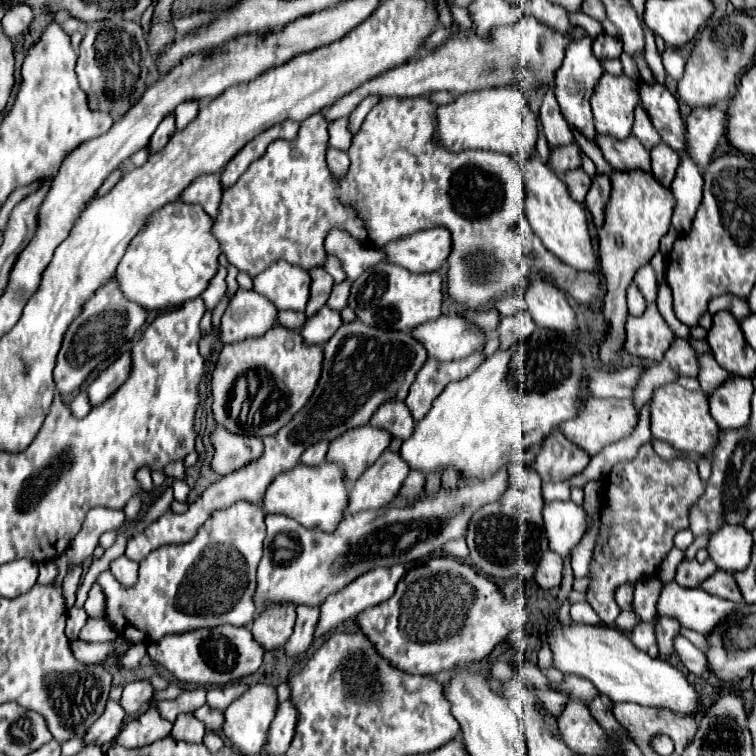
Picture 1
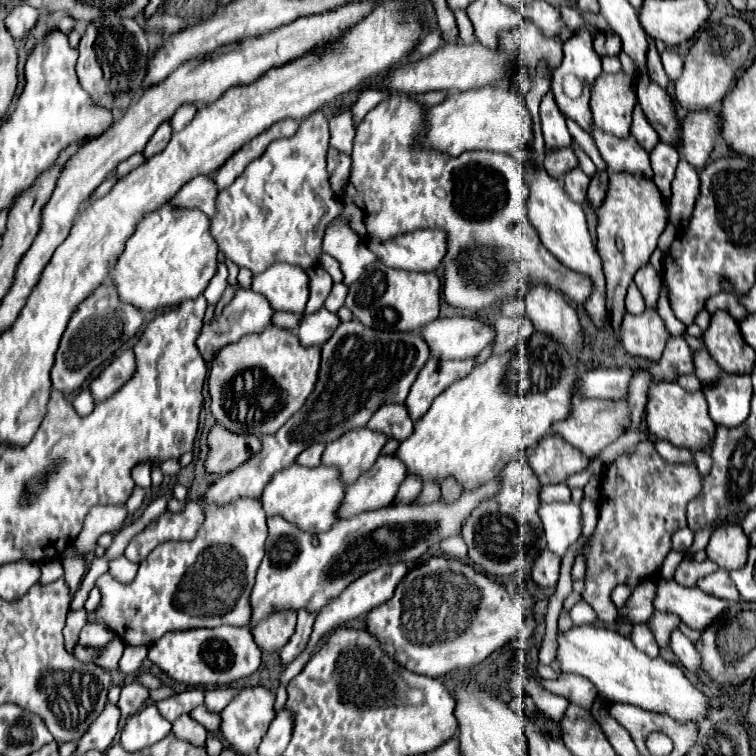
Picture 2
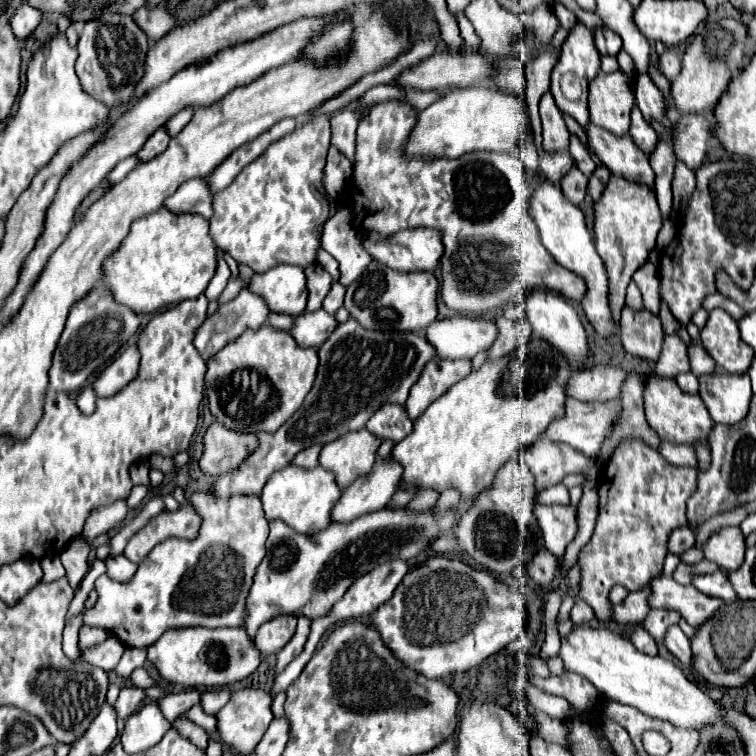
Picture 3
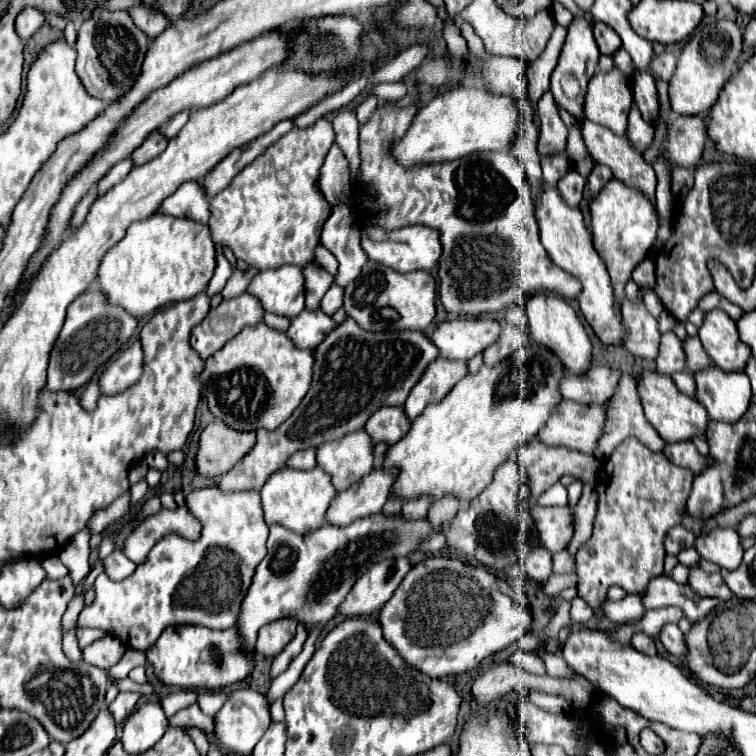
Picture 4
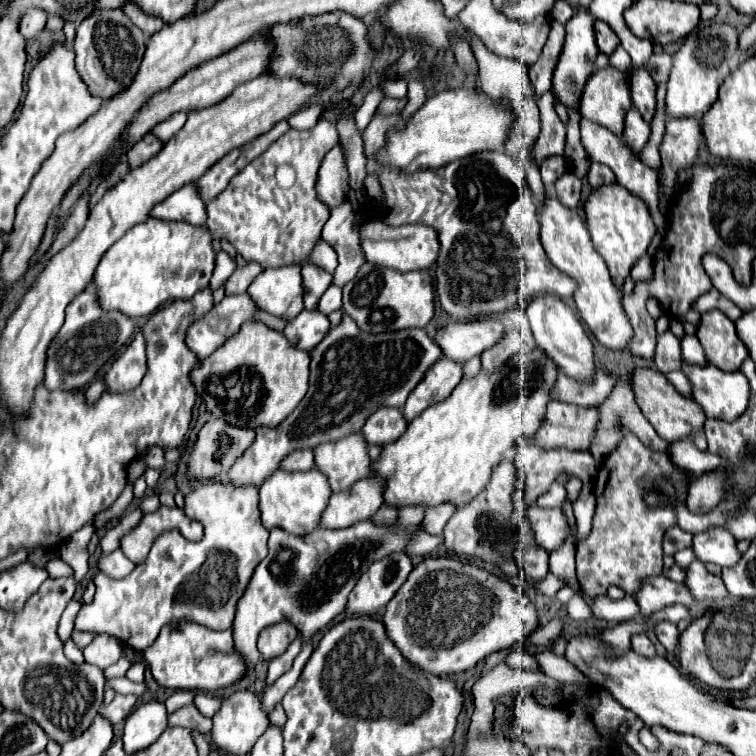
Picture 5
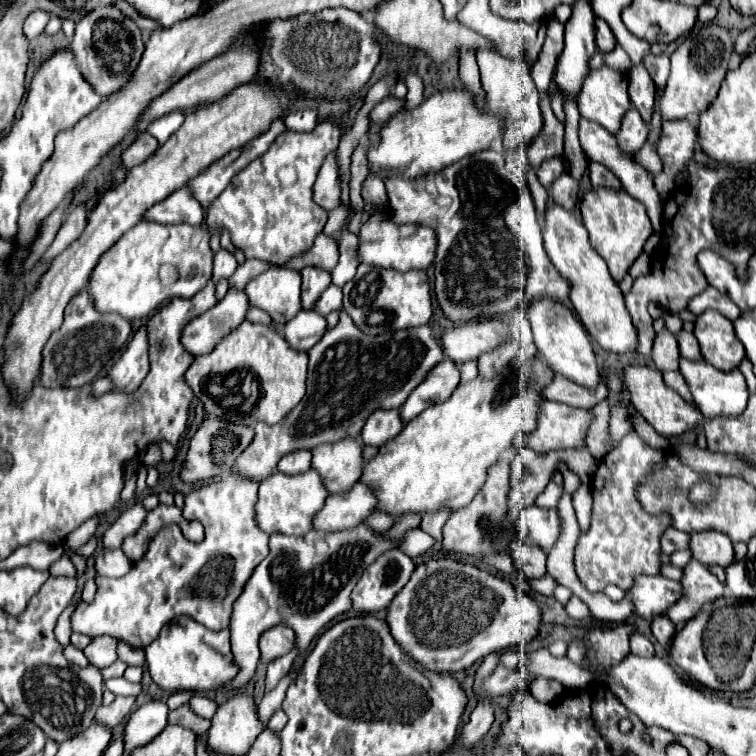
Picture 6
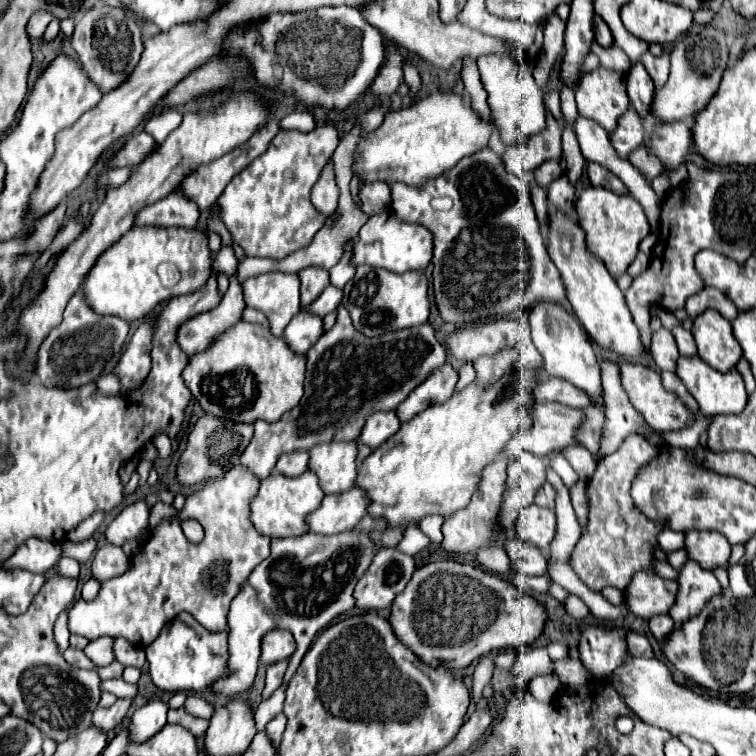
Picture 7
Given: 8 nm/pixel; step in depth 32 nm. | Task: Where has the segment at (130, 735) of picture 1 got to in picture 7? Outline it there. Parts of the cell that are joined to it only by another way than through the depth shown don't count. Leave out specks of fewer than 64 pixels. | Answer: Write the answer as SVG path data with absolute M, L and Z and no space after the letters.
M160 700L149 701L136 710L130 722L132 740L146 742L156 732L160 732L162 726L167 723L167 712L168 705L166 703L164 705Z

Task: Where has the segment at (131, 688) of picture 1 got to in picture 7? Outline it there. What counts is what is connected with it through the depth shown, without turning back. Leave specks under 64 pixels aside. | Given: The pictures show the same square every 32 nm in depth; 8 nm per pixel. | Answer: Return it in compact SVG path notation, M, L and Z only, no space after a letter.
M116 700L110 708L96 708L92 714L92 726L102 732L112 732L126 716L130 708L130 700Z

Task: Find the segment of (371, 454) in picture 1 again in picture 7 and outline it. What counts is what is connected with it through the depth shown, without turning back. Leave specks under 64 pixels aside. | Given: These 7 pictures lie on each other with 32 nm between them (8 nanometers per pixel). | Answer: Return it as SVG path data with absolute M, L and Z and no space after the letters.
M330 442L318 444L308 450L310 466L320 480L324 494L340 494L354 486L356 478L356 442Z

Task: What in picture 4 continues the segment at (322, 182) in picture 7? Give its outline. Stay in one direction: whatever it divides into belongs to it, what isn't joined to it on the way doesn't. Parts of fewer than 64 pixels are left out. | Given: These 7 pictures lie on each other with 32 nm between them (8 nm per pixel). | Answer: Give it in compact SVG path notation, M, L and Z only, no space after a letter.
M336 144L330 148L320 168L318 190L328 200L330 206L348 200L348 160L344 158Z

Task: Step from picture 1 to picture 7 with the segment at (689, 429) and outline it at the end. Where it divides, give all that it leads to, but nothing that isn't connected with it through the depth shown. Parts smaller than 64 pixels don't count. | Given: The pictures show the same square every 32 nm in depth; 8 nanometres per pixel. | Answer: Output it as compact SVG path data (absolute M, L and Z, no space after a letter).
M620 362L620 380L622 380L622 388L628 394L632 406L644 416L644 420L654 430L680 430L690 420L694 420L694 414L680 402L680 398L674 392L664 390L662 380L660 380L660 372L650 370L646 366L642 366L642 364Z

